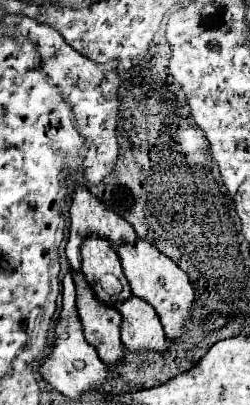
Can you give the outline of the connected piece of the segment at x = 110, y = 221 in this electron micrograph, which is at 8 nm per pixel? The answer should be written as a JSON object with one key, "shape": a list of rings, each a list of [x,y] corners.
{"shape":[[[77,188],[73,194],[73,204],[71,204],[71,230],[69,230],[69,242],[67,242],[69,266],[71,266],[71,272],[75,272],[75,274],[81,272],[79,270],[81,268],[81,240],[85,240],[89,236],[99,236],[99,238],[107,240],[115,250],[121,242],[135,242],[137,240],[137,234],[129,222],[125,222],[123,218],[113,214],[107,206],[103,206],[85,188]]]}

